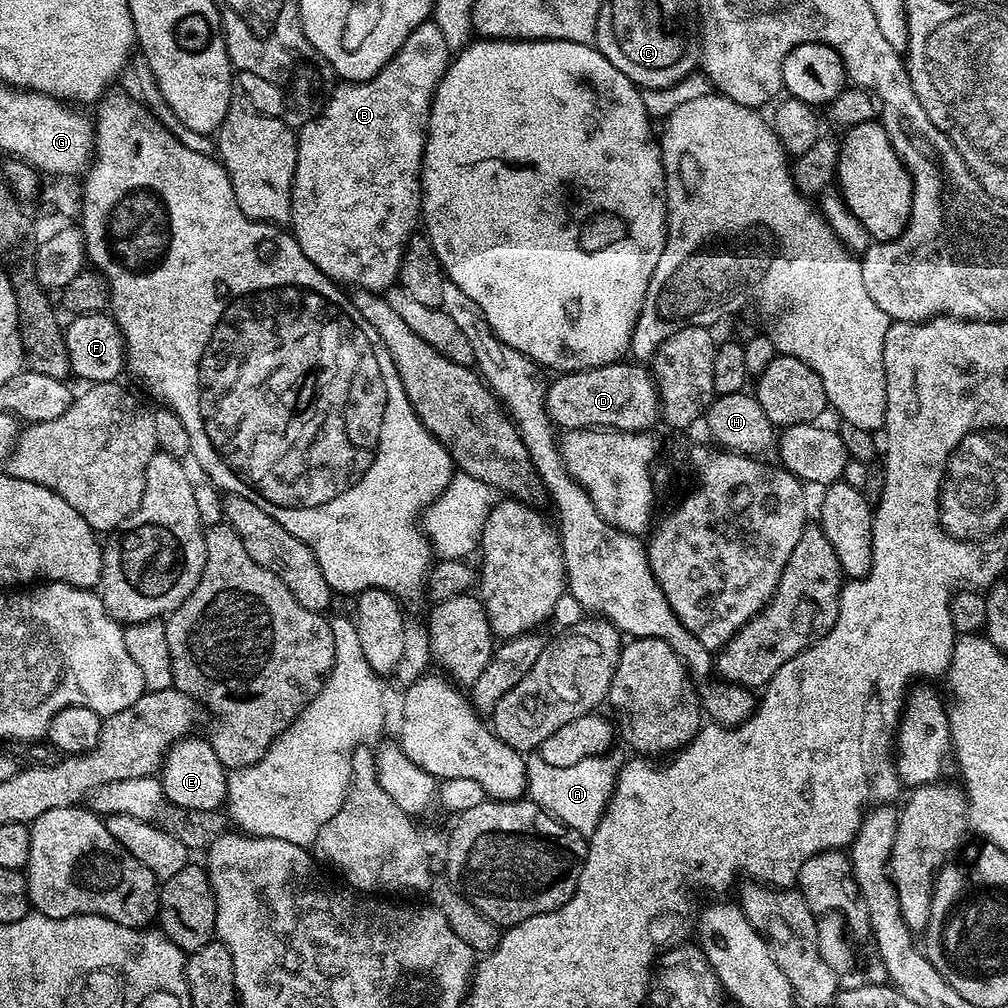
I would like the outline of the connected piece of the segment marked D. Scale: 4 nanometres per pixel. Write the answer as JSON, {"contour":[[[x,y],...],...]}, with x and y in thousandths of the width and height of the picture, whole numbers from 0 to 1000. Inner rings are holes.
{"contour":[[[612,359],[576,369],[558,369],[544,382],[540,402],[556,427],[594,425],[612,429],[643,429],[656,416],[655,388],[647,370],[635,359]]]}

